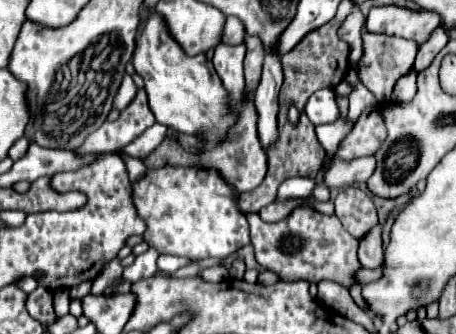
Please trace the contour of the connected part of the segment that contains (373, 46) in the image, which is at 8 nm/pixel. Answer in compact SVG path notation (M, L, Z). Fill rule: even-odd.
M364 31L362 33L362 57L356 65L350 65L350 67L358 73L358 79L366 85L366 89L374 93L378 103L390 103L390 95L392 95L396 81L412 69L416 53L418 53L418 45L414 45L412 41Z

